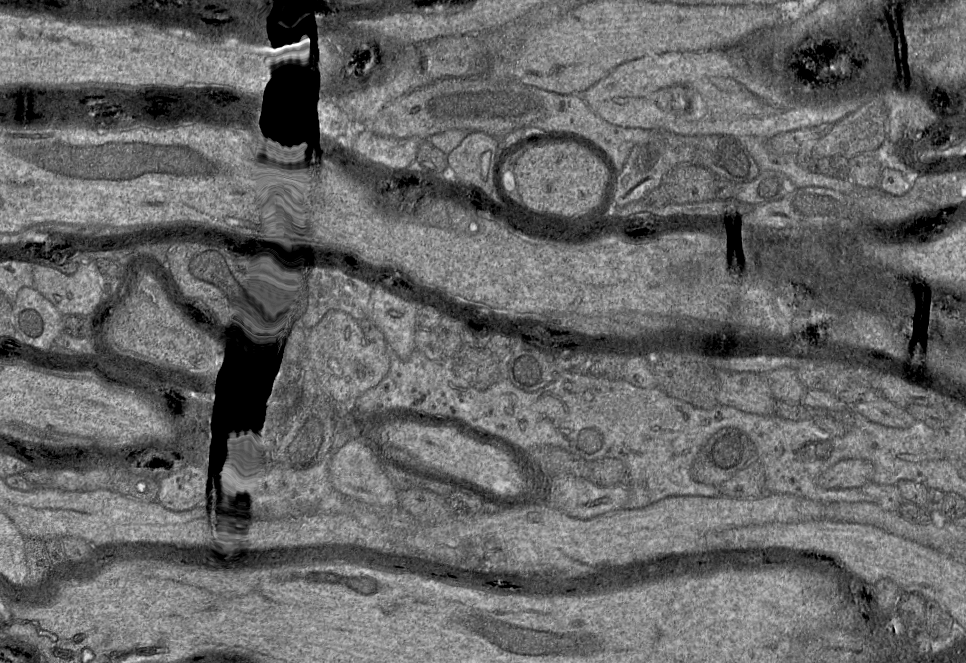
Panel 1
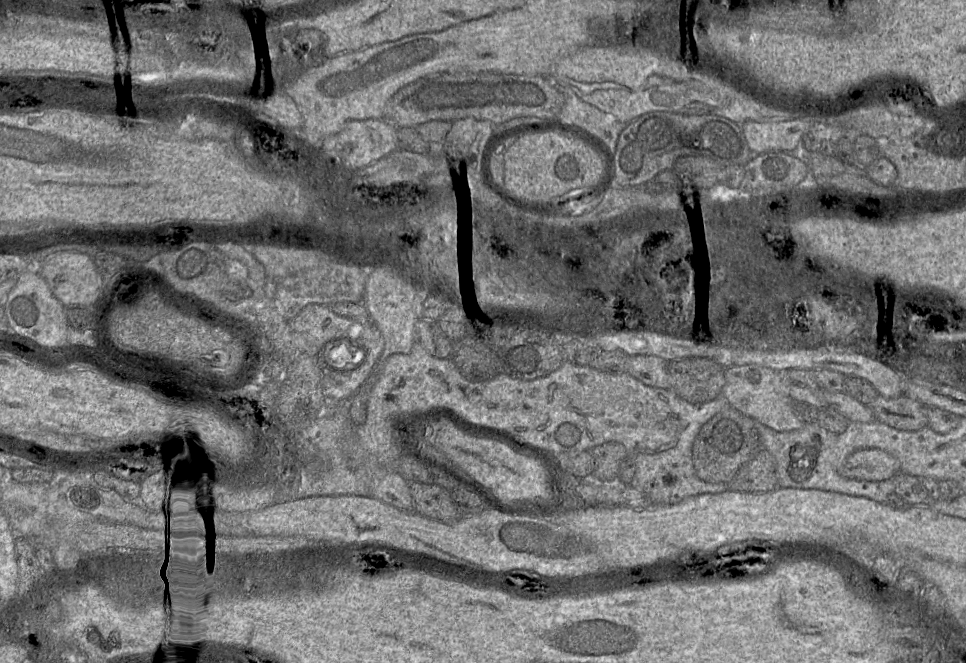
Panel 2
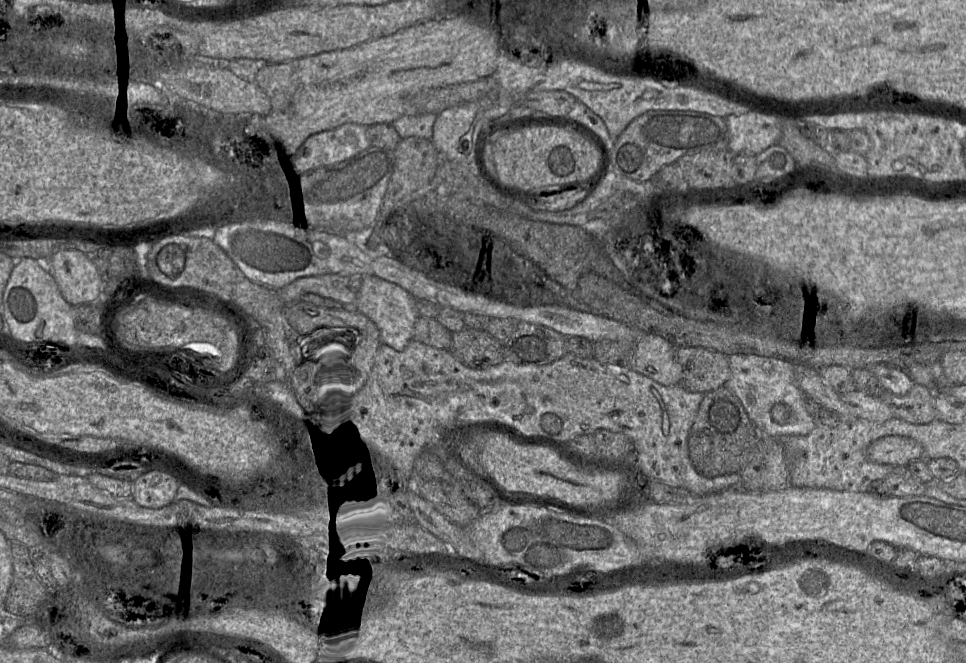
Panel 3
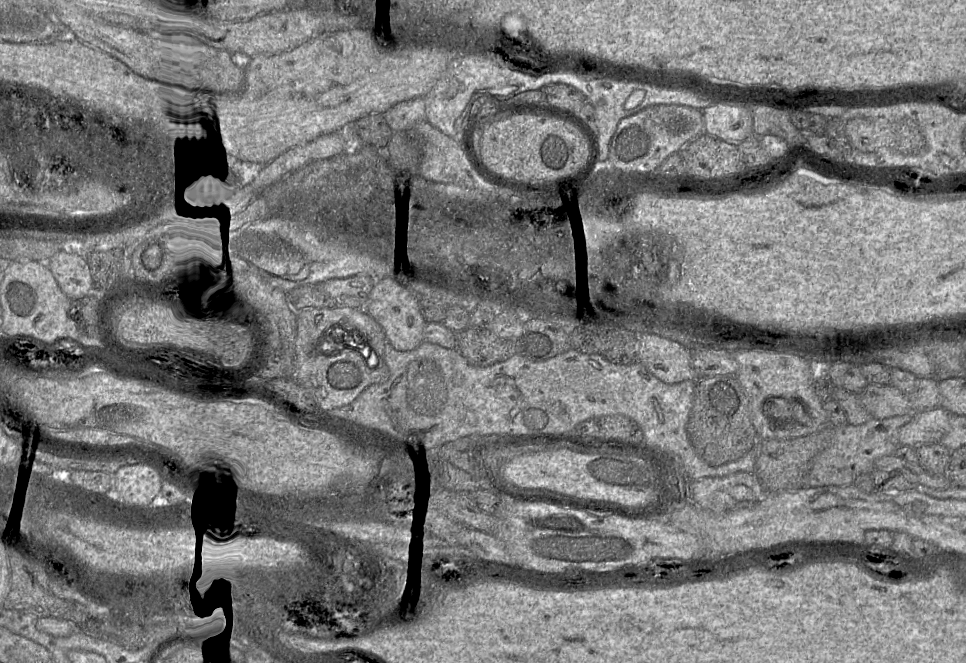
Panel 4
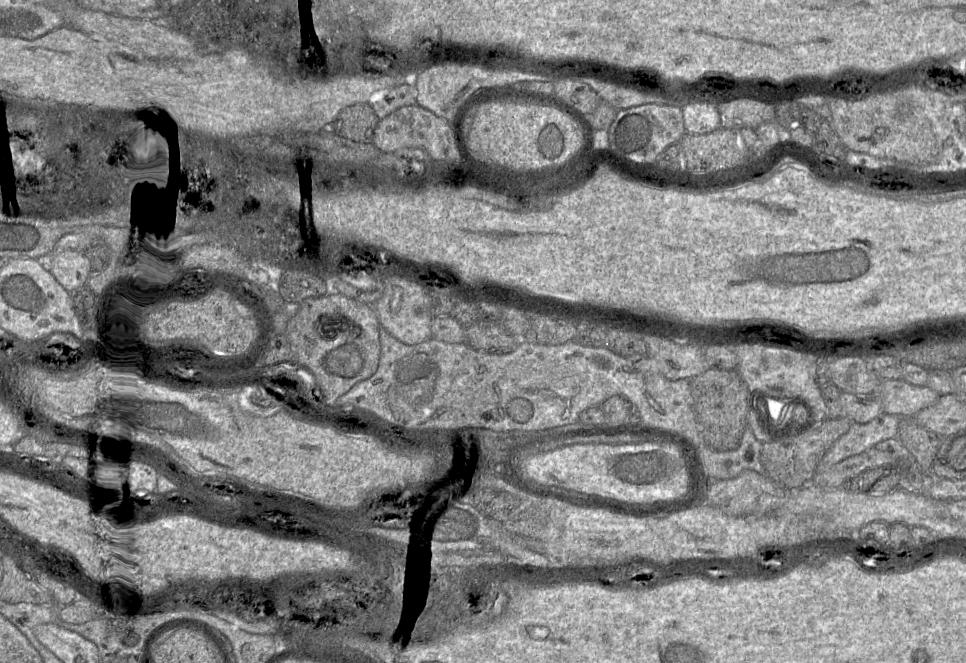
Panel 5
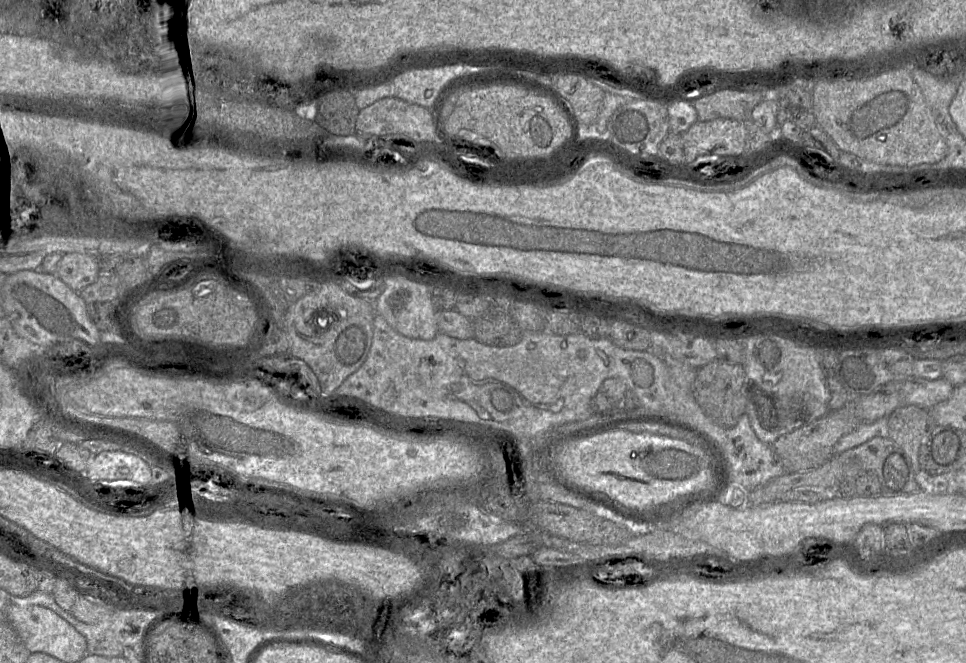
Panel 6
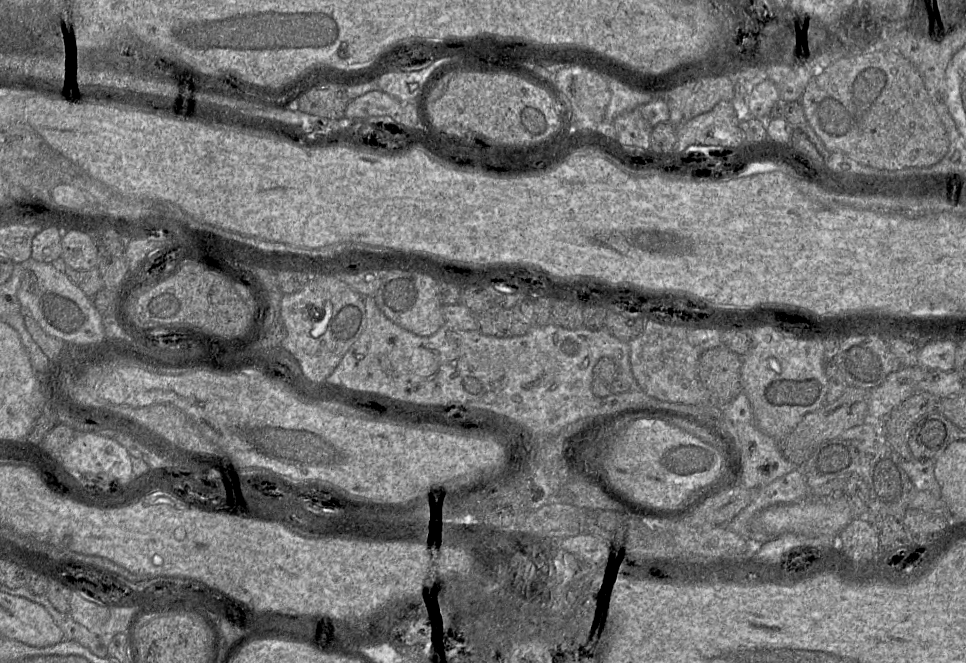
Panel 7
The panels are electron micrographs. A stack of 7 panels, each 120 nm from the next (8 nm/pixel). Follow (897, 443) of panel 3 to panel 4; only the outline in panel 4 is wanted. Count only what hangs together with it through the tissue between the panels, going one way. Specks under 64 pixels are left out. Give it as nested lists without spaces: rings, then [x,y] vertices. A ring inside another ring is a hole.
[[[943,407],[914,414],[912,420],[898,431],[899,445],[917,448],[940,443],[949,431],[949,417],[950,413]]]

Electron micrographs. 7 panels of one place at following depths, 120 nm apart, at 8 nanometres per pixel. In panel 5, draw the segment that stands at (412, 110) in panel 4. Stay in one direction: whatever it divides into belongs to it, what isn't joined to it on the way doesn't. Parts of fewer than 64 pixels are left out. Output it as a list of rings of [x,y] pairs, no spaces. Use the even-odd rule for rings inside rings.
[[[409,84],[381,89],[370,96],[368,103],[381,120],[403,106],[417,105],[417,89]]]

